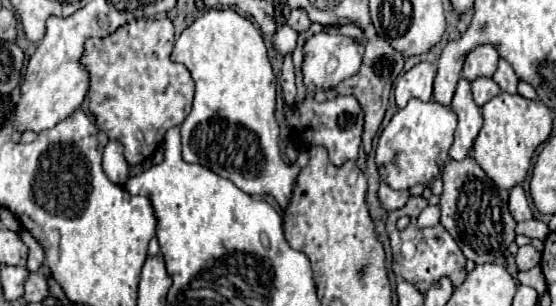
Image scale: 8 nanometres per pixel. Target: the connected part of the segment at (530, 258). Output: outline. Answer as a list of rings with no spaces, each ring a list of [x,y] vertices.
[[[524,245],[518,249],[516,255],[516,265],[520,271],[528,271],[532,267],[540,265],[540,251],[534,245]]]

